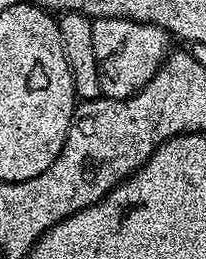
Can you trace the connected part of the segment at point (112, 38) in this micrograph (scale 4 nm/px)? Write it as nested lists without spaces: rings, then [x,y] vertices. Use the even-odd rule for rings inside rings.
[[[96,17],[91,26],[100,94],[113,101],[124,101],[134,93],[140,93],[163,66],[163,59],[169,52],[169,34],[156,25],[121,17]]]

